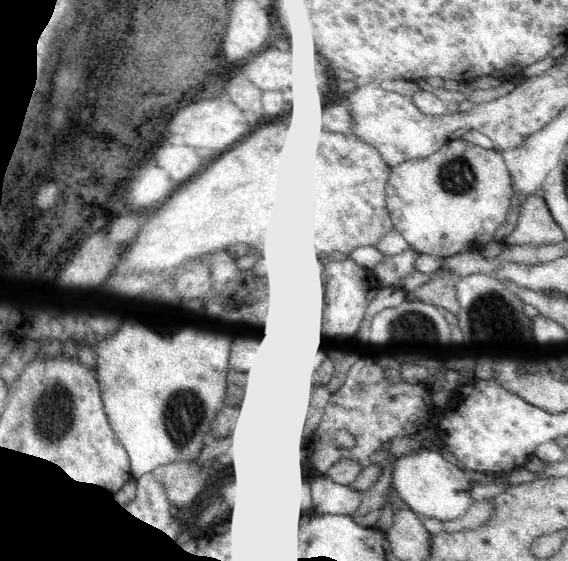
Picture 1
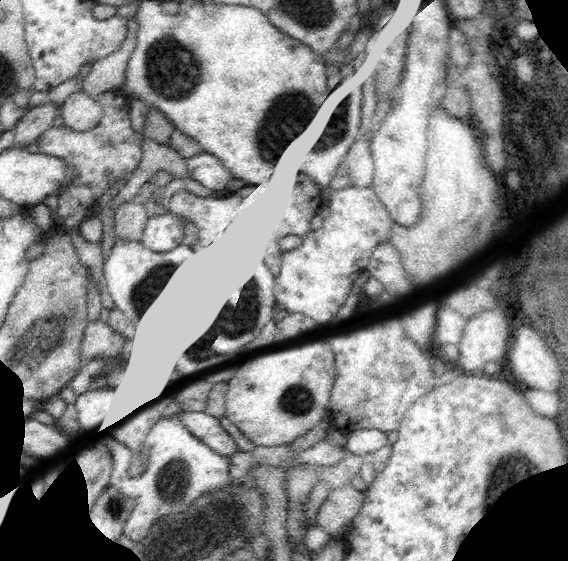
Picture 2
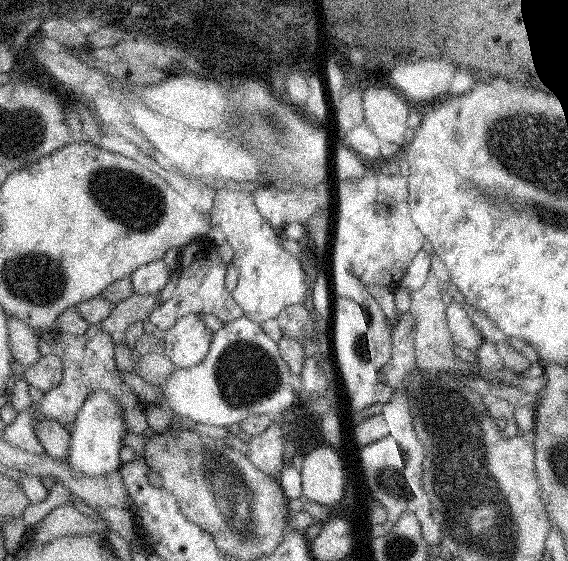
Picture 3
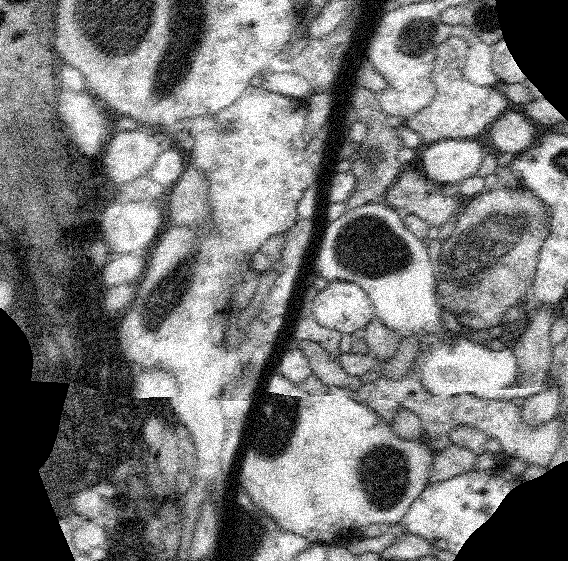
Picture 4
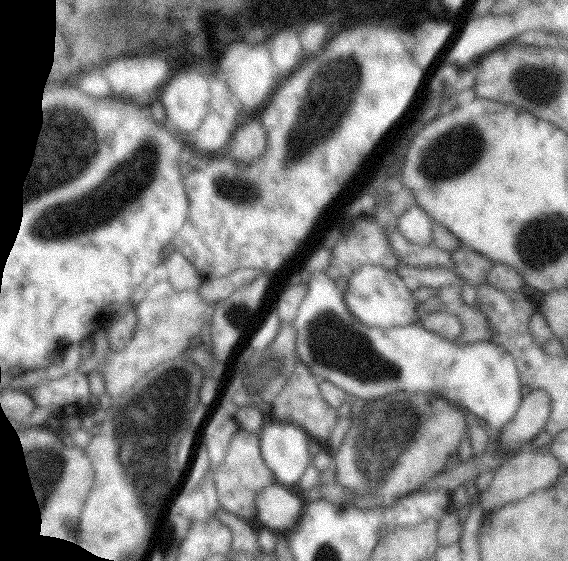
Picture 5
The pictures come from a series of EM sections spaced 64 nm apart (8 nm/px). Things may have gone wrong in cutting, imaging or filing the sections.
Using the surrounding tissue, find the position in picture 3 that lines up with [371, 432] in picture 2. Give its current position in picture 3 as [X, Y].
[413, 265]

